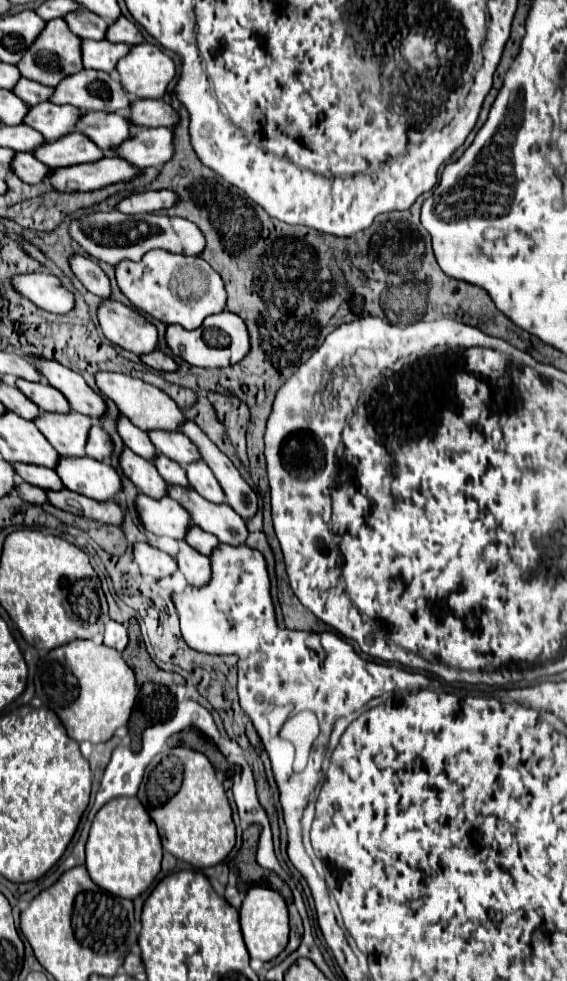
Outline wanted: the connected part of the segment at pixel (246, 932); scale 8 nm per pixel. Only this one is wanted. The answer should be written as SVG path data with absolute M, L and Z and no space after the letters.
M260 885L250 887L242 901L242 907L240 907L240 927L242 927L246 949L252 959L270 961L270 959L278 957L288 943L288 931L290 931L288 907L286 907L282 895L270 887L260 887Z

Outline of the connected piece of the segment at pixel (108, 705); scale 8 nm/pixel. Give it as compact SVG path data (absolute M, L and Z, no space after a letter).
M70 641L58 649L48 651L40 661L34 675L36 697L44 707L52 709L74 741L104 743L118 727L130 719L138 687L132 669L124 663L122 655L106 645L92 641Z

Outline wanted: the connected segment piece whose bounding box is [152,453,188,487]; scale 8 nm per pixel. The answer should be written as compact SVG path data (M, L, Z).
M156 453L156 457L152 459L154 461L154 467L158 469L160 477L172 485L184 485L188 487L188 479L186 479L186 471L172 459L164 457L162 453Z

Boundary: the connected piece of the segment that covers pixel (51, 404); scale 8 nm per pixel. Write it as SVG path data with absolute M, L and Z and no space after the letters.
M16 379L16 387L30 399L34 401L42 411L70 411L68 401L64 399L64 395L50 387L48 383L32 383L32 381L24 381L24 379Z

